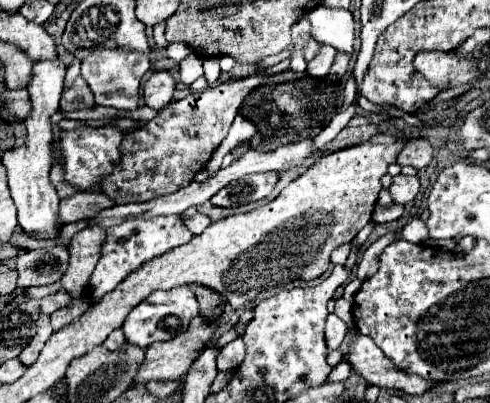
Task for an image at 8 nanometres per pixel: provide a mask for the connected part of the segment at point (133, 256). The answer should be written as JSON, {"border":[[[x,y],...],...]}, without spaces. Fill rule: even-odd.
{"border":[[[156,216],[150,220],[128,220],[118,226],[108,228],[108,238],[102,246],[100,262],[88,284],[88,296],[92,296],[92,302],[98,302],[104,294],[112,292],[116,284],[120,284],[130,272],[140,268],[144,262],[168,252],[168,248],[190,242],[192,236],[194,234],[184,226],[180,216]]]}

